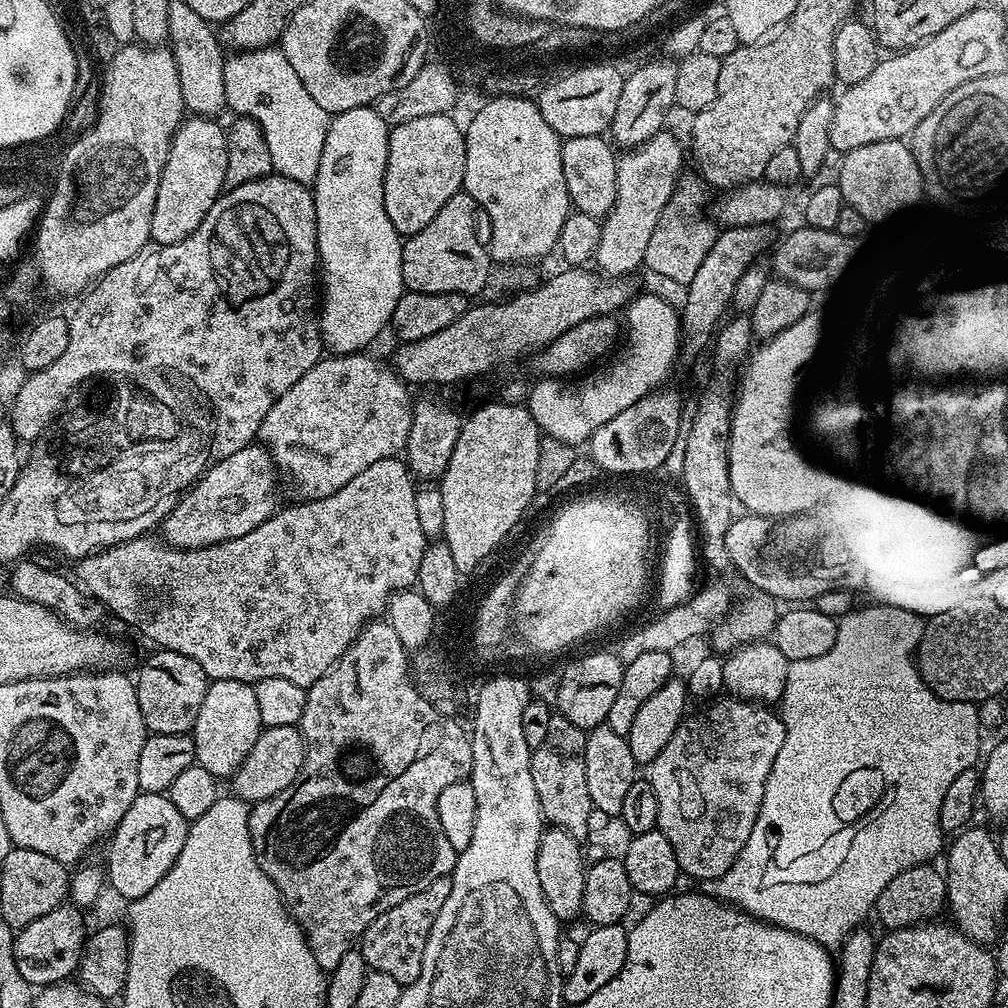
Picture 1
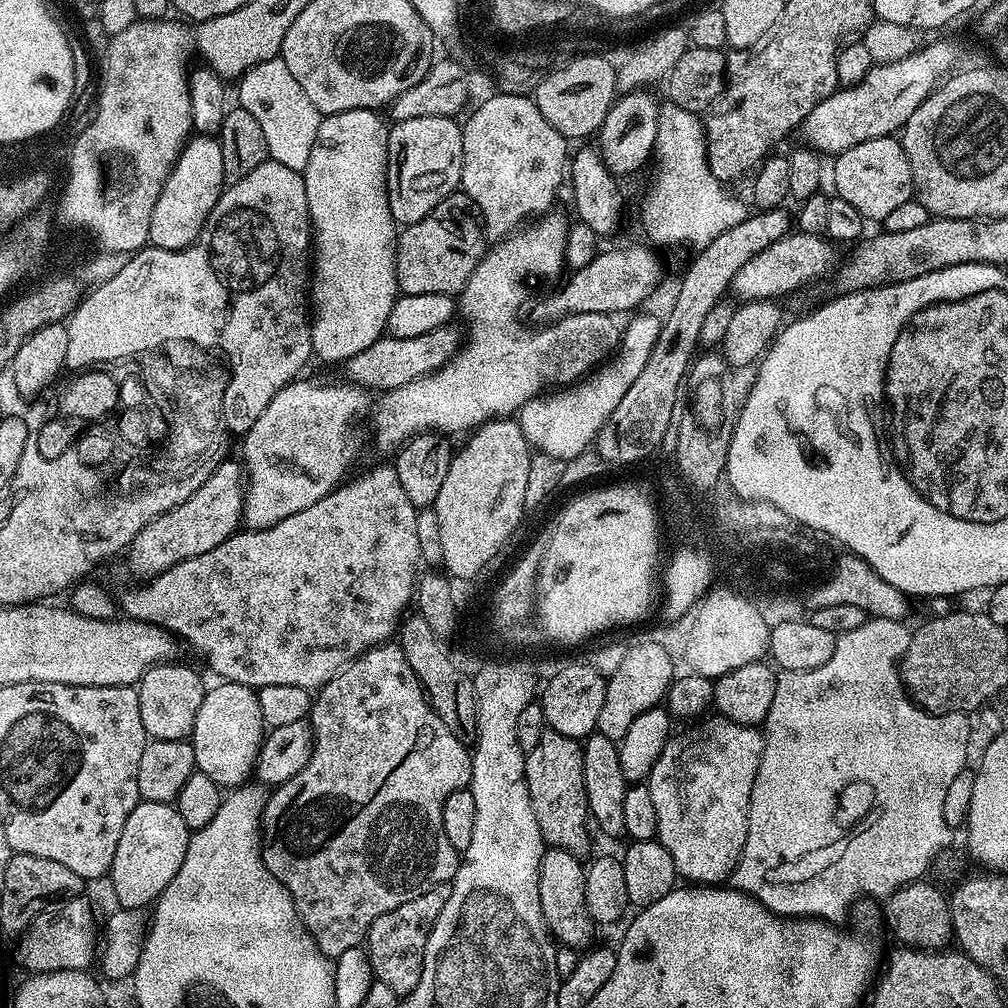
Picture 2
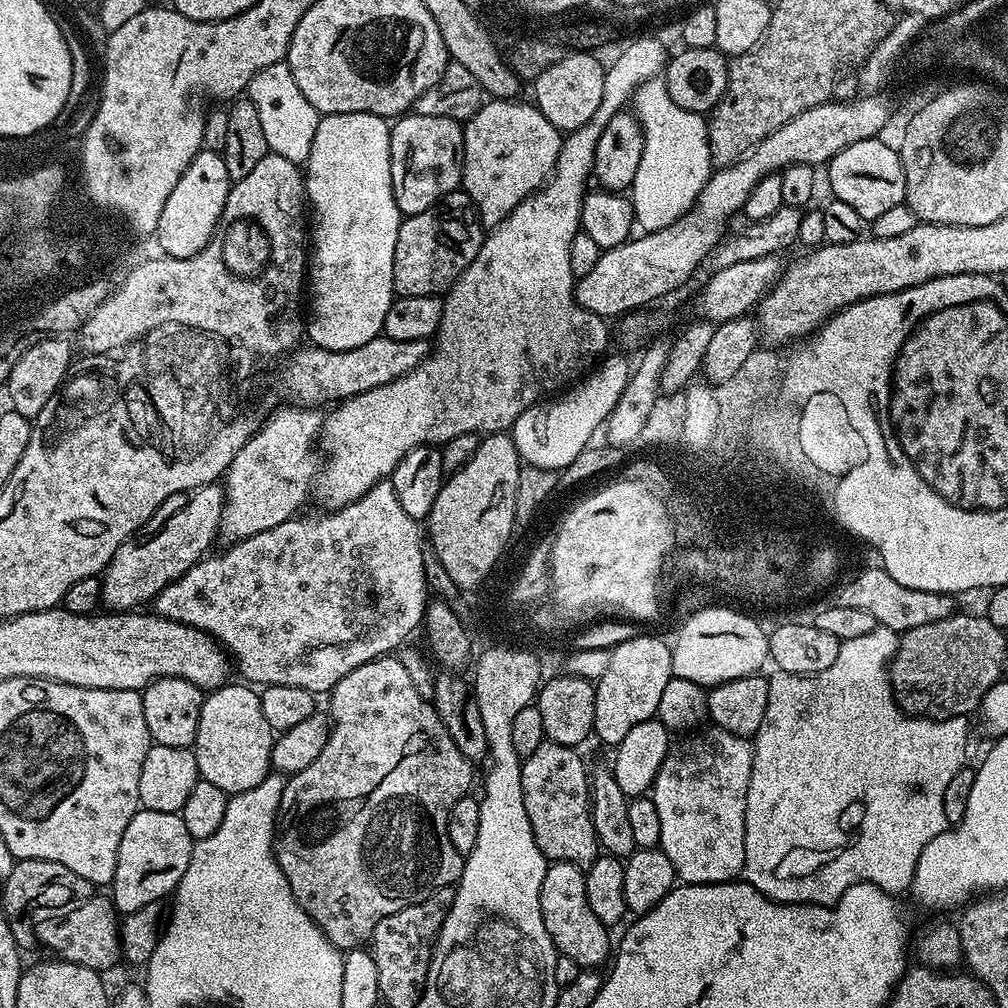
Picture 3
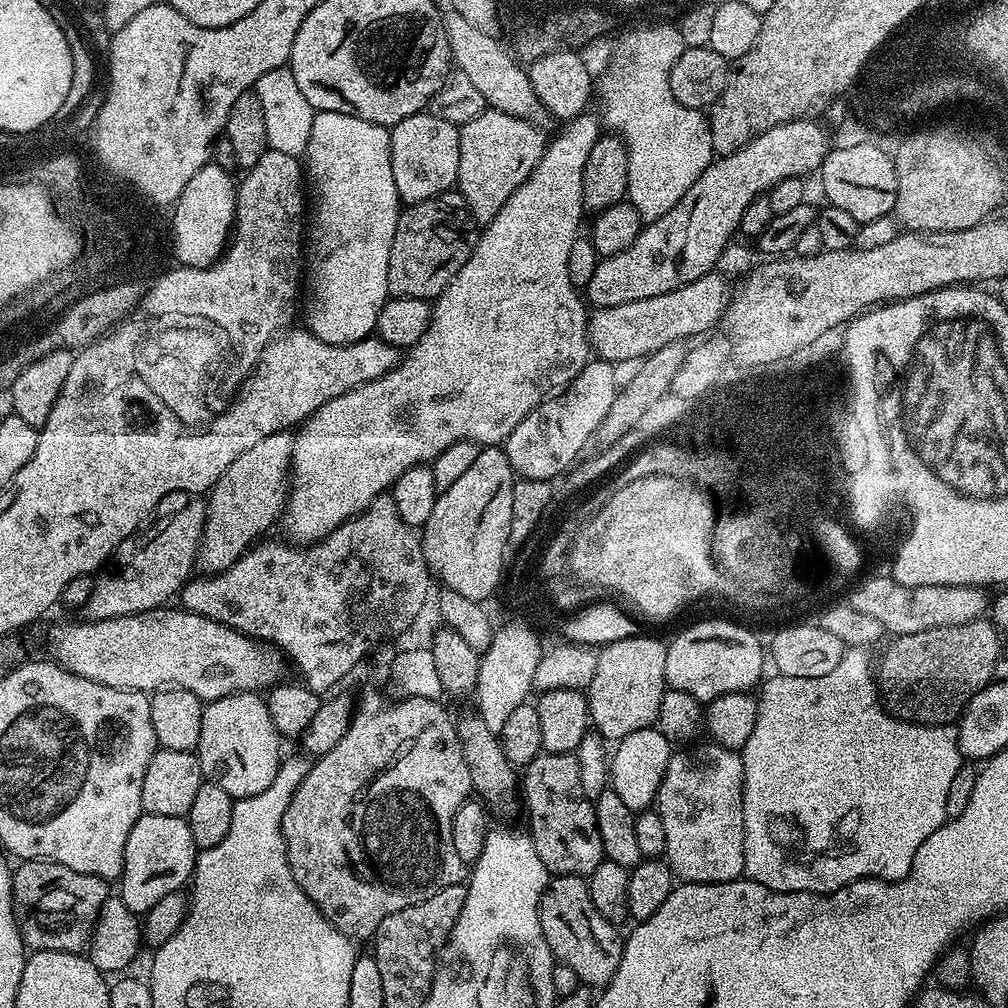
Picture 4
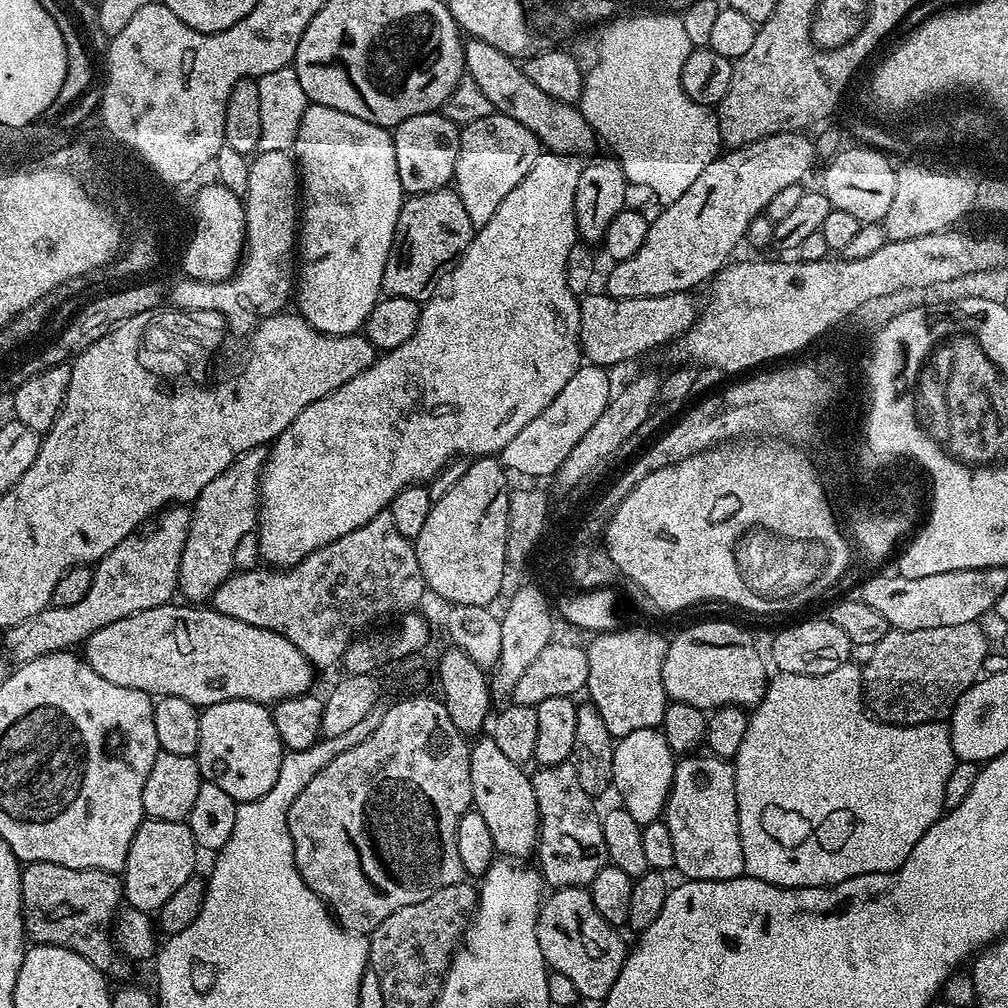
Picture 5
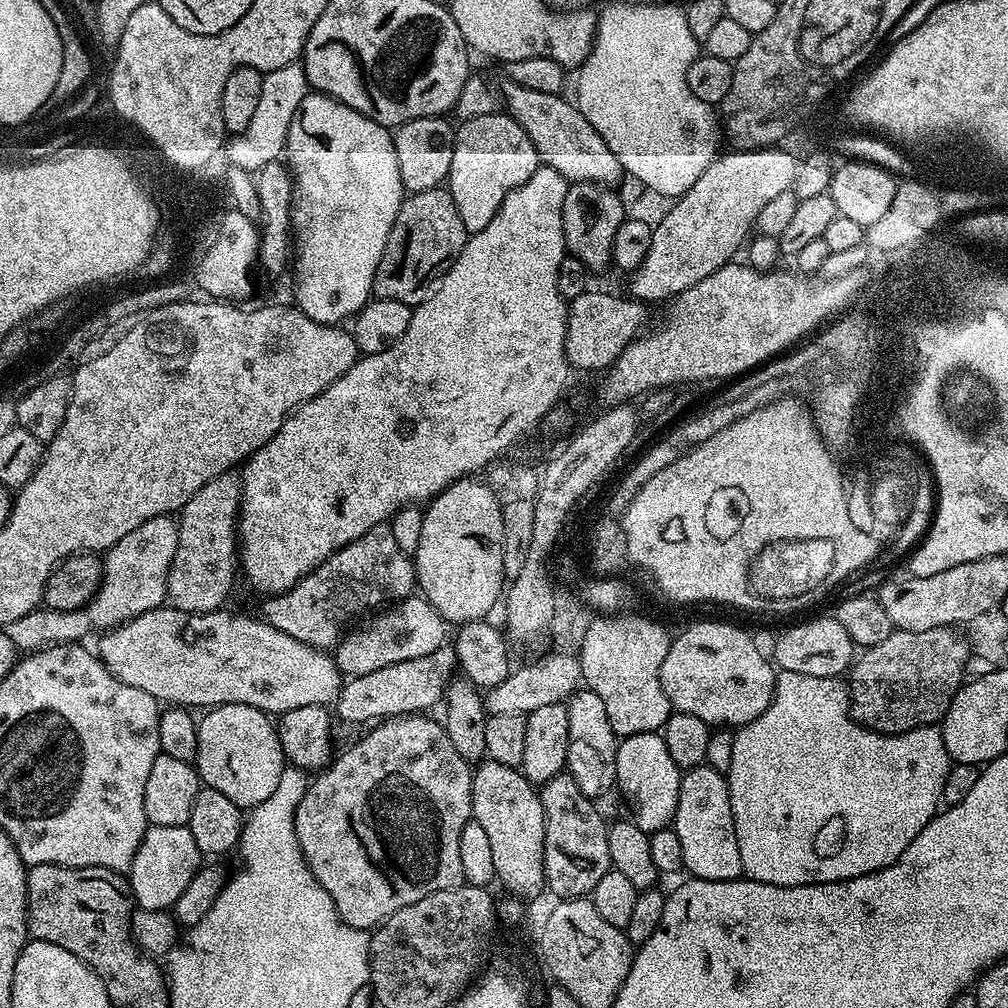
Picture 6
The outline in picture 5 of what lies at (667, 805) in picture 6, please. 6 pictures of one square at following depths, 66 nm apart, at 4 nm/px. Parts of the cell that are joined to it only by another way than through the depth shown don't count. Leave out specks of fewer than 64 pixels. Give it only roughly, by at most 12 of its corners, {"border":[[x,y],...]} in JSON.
{"border":[[660,728],[615,741],[611,787],[641,826],[668,806],[677,753]]}

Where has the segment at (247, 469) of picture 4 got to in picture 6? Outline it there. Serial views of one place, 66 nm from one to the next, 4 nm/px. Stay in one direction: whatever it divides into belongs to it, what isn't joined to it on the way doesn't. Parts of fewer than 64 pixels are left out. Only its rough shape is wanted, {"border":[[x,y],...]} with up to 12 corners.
{"border":[[239,471],[178,513],[167,603],[219,612],[238,580]]}

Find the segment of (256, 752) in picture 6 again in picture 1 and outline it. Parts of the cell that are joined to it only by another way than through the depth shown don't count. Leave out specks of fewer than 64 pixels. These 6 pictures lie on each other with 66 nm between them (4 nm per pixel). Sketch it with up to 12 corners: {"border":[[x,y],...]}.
{"border":[[213,680],[190,733],[231,777],[261,731],[255,687]]}

